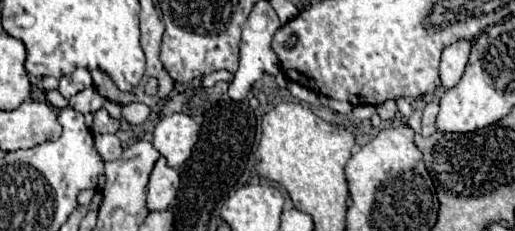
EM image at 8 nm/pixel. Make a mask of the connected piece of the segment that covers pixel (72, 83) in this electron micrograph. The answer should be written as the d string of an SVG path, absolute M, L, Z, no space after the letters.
M79 67L79 69L75 69L73 73L69 73L69 75L65 75L61 81L59 81L59 93L63 95L63 97L73 97L73 95L77 95L79 91L83 91L83 89L87 89L87 87L93 87L93 83L91 83L91 73L87 71L87 69L83 69L83 67Z

